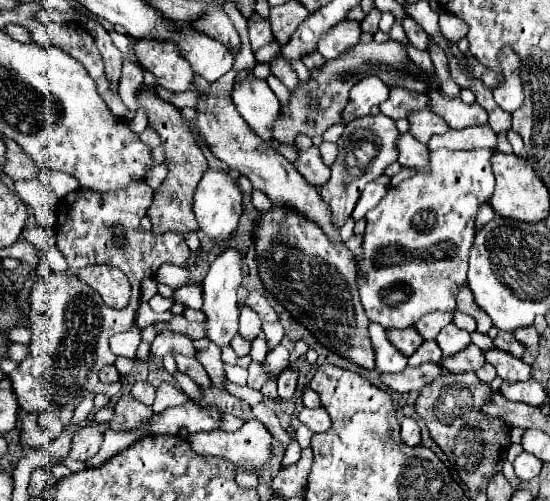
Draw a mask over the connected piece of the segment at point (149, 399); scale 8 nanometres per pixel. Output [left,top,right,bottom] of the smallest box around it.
[129,382,155,406]

